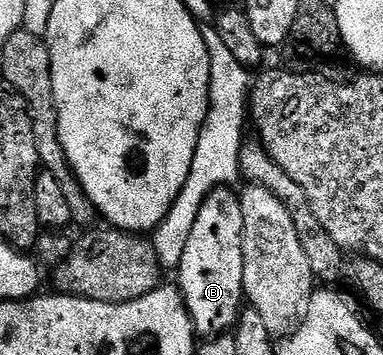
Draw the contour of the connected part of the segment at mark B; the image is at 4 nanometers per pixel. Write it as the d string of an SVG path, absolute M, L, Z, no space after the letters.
M231 187L216 188L202 202L194 230L186 241L186 250L178 269L178 287L200 338L223 336L235 329L242 311L244 263L242 262L242 206Z

